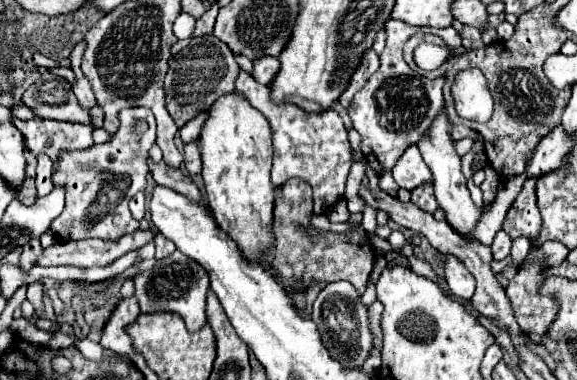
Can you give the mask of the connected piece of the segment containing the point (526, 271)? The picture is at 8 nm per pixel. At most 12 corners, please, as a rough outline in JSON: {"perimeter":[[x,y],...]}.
{"perimeter":[[539,264],[523,266],[505,288],[517,324],[535,342],[557,316],[539,294]]}

